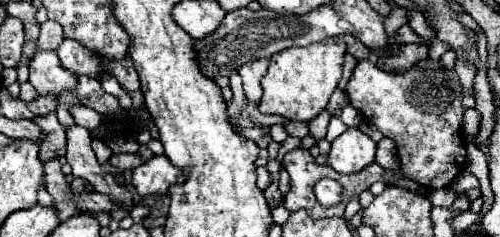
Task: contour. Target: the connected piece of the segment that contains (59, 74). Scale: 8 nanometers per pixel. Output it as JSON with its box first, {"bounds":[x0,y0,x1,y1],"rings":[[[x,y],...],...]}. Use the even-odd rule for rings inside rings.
{"bounds":[30,51,76,99],"rings":[[[40,51],[34,55],[34,59],[30,61],[30,83],[32,87],[40,93],[40,95],[54,95],[56,99],[60,97],[60,93],[72,93],[76,89],[76,75],[70,75],[68,71],[64,71],[58,63],[58,55],[54,51]]]}

